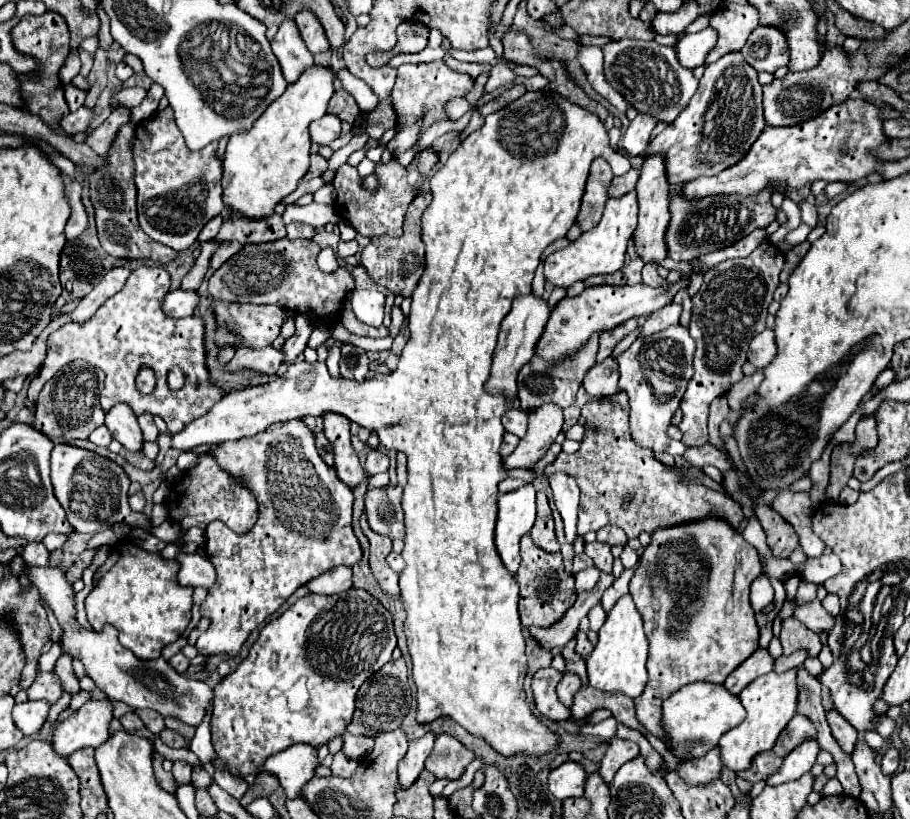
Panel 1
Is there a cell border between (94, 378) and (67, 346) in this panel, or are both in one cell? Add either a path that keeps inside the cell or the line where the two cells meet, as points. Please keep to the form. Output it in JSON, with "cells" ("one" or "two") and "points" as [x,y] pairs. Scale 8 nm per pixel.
{"cells":"two","points":[[61,369],[64,365],[70,364],[75,360],[84,360],[90,365],[100,368],[105,373],[105,385],[103,386],[101,397]]}

